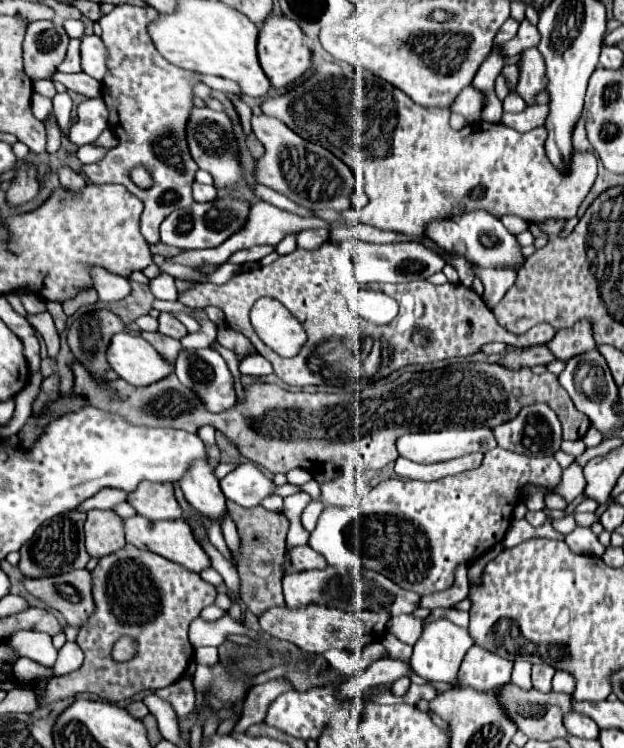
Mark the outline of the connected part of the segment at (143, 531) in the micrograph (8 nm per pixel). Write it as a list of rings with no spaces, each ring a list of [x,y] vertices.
[[[131,516],[131,518],[125,518],[123,520],[123,528],[125,528],[125,540],[137,548],[143,548],[143,550],[149,550],[149,552],[155,552],[163,558],[169,558],[171,562],[177,562],[181,566],[185,566],[187,570],[191,572],[201,572],[203,568],[211,566],[211,560],[209,556],[205,554],[205,550],[197,544],[197,540],[193,538],[193,532],[191,532],[191,526],[185,524],[183,518],[179,520],[149,520],[145,516]]]

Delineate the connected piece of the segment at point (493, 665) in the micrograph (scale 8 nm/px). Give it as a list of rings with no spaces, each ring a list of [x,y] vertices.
[[[471,646],[457,674],[459,688],[491,690],[511,680],[513,664],[481,646]]]

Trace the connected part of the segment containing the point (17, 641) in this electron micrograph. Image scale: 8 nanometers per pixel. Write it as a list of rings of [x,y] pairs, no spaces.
[[[19,630],[7,640],[7,646],[17,658],[29,658],[45,668],[51,668],[57,660],[57,650],[51,644],[51,636],[45,636],[45,632]]]

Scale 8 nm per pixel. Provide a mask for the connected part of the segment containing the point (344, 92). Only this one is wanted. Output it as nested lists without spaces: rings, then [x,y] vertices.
[[[323,62],[307,80],[295,84],[285,94],[263,100],[261,108],[263,114],[279,118],[303,140],[321,144],[333,152],[359,178],[363,178],[369,204],[361,212],[355,208],[345,210],[341,218],[347,226],[369,224],[379,230],[423,236],[425,224],[453,216],[463,208],[485,208],[497,218],[515,214],[533,224],[551,218],[569,220],[577,214],[579,204],[597,178],[597,158],[591,152],[573,150],[569,168],[555,168],[545,154],[545,126],[533,128],[529,132],[517,132],[505,124],[489,124],[481,120],[471,122],[461,130],[453,130],[449,126],[449,108],[419,106],[393,84],[373,76],[371,72],[359,74],[349,64]]]

